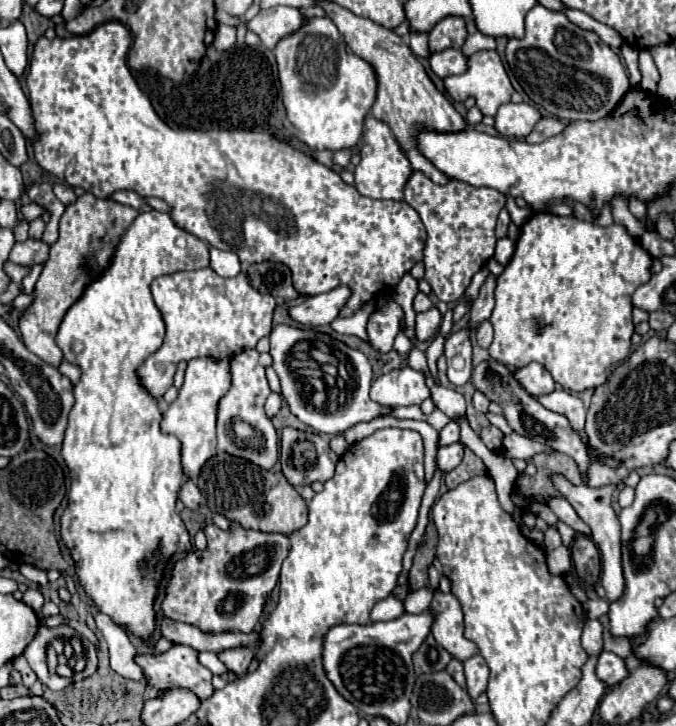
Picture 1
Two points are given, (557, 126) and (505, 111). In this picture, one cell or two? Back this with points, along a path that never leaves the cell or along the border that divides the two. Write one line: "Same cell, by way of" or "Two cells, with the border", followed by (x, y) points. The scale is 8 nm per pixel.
Two cells, with the border (524, 139), (531, 133), (537, 121), (541, 118)

